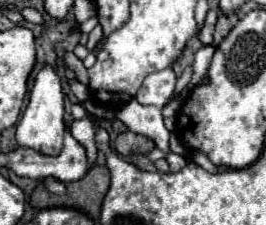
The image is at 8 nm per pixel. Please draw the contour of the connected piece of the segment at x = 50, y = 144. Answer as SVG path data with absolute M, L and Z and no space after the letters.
M46 64L32 86L30 92L30 100L28 106L18 122L16 128L16 140L20 146L26 148L34 148L42 154L58 154L62 150L62 140L64 140L64 132L66 132L66 124L64 124L64 90L62 90L62 80L58 76L58 70L52 64Z

